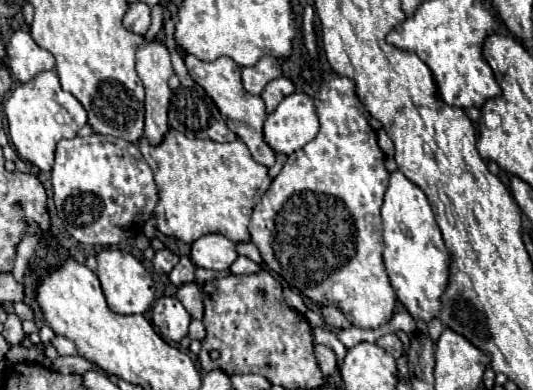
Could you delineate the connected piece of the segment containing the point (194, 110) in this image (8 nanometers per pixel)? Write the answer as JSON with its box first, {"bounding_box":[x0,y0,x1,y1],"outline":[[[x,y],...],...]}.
{"bounding_box":[163,19,237,143],"outline":[[[165,19],[165,23],[163,23],[163,31],[165,31],[165,35],[167,35],[167,47],[171,49],[173,69],[175,69],[175,73],[177,73],[179,81],[181,81],[181,87],[179,87],[177,91],[173,91],[173,95],[171,95],[171,105],[169,105],[169,125],[171,125],[171,129],[181,131],[181,133],[187,135],[189,139],[213,139],[213,141],[219,141],[219,143],[235,141],[237,135],[227,129],[225,121],[221,119],[221,115],[219,115],[219,111],[217,111],[217,107],[215,107],[215,103],[211,101],[211,97],[203,91],[203,87],[199,87],[199,85],[191,79],[191,75],[189,75],[189,71],[187,71],[183,59],[179,57],[179,53],[177,53],[177,49],[175,49],[171,37],[169,37],[169,31],[171,31],[169,19]]]}

